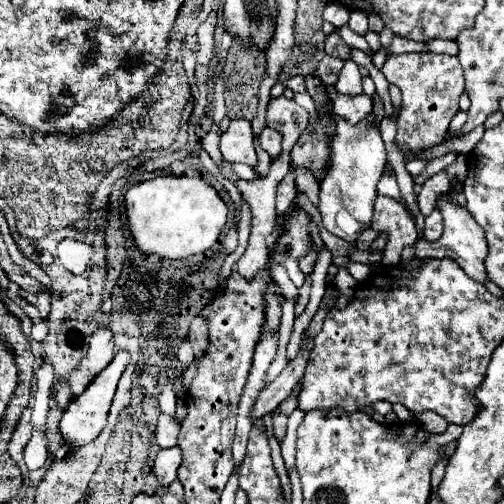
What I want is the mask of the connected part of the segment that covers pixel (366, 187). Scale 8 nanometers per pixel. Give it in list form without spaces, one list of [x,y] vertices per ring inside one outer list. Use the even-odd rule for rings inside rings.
[[[372,113],[366,115],[366,119],[362,119],[358,125],[350,125],[344,119],[336,121],[338,135],[332,141],[332,167],[320,185],[318,211],[322,215],[322,223],[330,233],[348,243],[356,243],[360,233],[370,227],[376,183],[386,165],[384,141],[380,137],[380,129],[372,127],[372,117]]]

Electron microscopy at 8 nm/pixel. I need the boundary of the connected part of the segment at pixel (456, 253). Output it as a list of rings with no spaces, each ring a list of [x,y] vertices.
[[[440,195],[436,207],[440,209],[440,213],[444,217],[444,233],[442,233],[442,237],[438,241],[418,241],[414,245],[416,255],[420,259],[424,259],[424,257],[436,257],[436,259],[450,257],[464,269],[464,273],[468,277],[472,277],[478,283],[486,283],[488,275],[486,275],[486,269],[484,269],[484,259],[488,257],[488,245],[486,245],[482,227],[476,223],[476,219],[472,219],[472,215],[464,207],[452,203],[448,195]]]

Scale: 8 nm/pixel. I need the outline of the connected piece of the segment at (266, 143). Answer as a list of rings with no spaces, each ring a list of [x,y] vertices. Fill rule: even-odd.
[[[264,129],[262,131],[262,135],[260,135],[260,145],[262,145],[262,149],[270,155],[270,157],[278,157],[280,155],[280,151],[282,151],[282,137],[280,137],[280,133],[278,131],[274,131],[274,129]]]

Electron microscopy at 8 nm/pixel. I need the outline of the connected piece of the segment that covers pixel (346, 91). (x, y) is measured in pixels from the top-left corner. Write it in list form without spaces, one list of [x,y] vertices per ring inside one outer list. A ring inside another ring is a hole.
[[[344,61],[344,69],[340,73],[334,89],[342,95],[360,95],[362,93],[362,75],[354,61]]]

